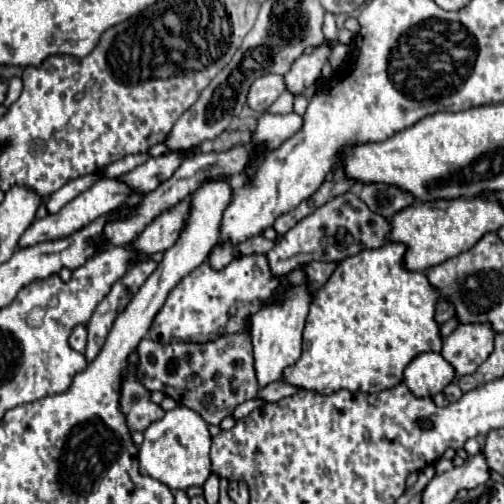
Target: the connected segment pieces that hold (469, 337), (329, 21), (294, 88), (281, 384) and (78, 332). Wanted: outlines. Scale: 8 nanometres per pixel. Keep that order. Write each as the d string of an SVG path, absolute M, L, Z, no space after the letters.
M460 324L442 346L442 356L456 368L456 380L472 374L494 348L494 330L490 324Z
M326 13L323 22L323 34L327 41L334 41L337 38L337 25L335 18L330 13Z
M324 42L320 46L314 48L312 54L302 54L300 60L296 60L296 64L292 64L290 72L284 76L288 90L298 96L304 92L304 88L312 86L318 78L320 78L320 70L326 64L328 56L330 56L330 44Z
M278 380L278 382L268 384L268 388L262 388L262 390L260 390L260 396L262 396L264 400L268 400L268 402L278 402L278 400L282 400L282 398L286 398L286 396L296 394L298 390L300 390L300 388L288 384L286 380Z
M78 324L78 326L74 326L74 330L70 332L70 346L76 350L76 352L84 352L84 348L86 348L86 326L82 326L82 324Z

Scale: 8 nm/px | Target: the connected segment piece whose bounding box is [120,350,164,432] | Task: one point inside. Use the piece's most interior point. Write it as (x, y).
(139, 411)

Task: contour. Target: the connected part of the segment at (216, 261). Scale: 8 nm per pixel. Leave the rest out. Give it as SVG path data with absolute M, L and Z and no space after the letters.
M220 242L216 248L212 248L212 252L208 256L208 262L212 264L212 268L220 270L234 258L234 252L236 252L236 248L234 248L232 242Z

